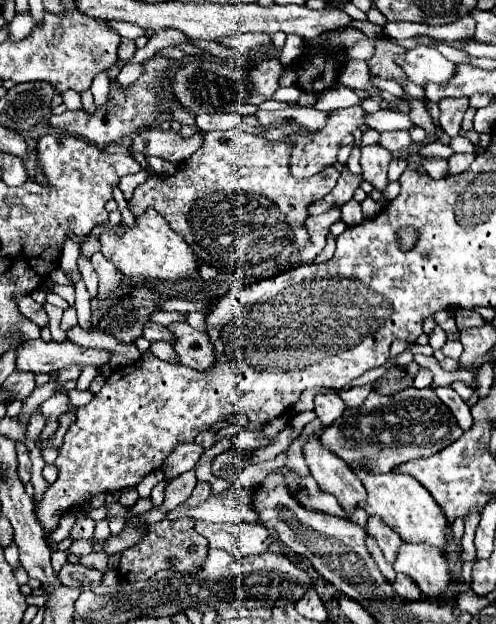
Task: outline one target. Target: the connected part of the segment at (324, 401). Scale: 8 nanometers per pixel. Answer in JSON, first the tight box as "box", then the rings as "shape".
{"box":[314,393,344,427],"shape":[[[336,393],[314,397],[314,411],[324,427],[330,427],[344,413],[344,409],[344,401]]]}

